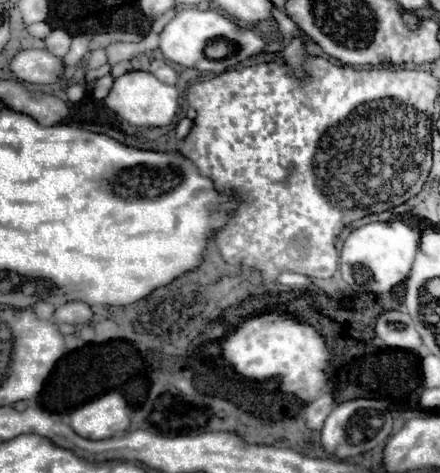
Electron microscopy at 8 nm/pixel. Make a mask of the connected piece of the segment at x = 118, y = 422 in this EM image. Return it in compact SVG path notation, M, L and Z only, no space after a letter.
M118 391L106 393L72 411L70 425L80 433L80 437L88 437L92 441L116 437L130 427L128 405Z

